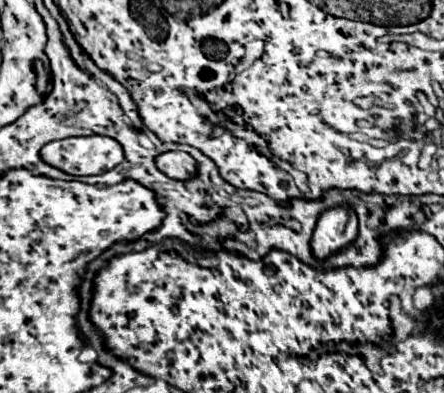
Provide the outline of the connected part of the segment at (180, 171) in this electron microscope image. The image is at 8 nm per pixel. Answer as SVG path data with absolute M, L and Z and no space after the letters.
M169 151L157 157L157 169L177 181L187 181L197 175L197 163L189 153Z

